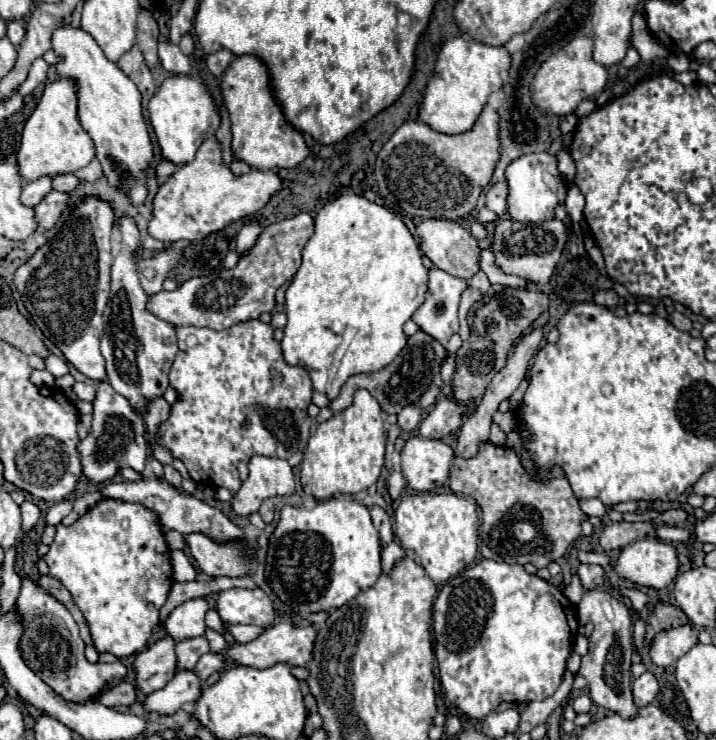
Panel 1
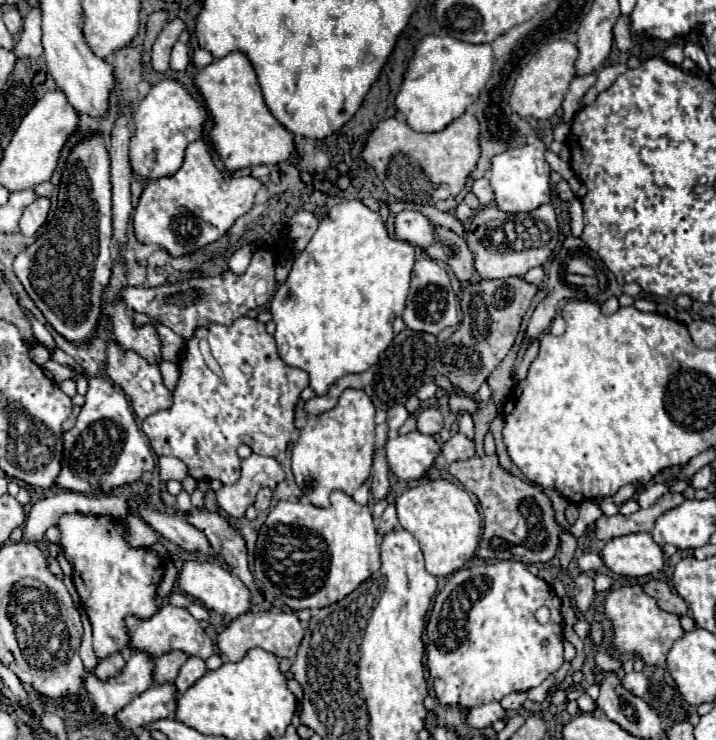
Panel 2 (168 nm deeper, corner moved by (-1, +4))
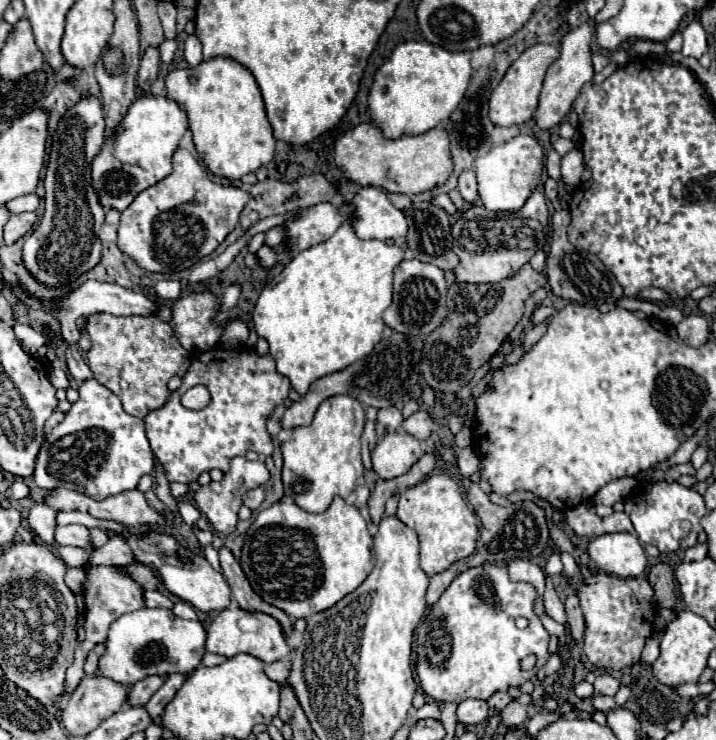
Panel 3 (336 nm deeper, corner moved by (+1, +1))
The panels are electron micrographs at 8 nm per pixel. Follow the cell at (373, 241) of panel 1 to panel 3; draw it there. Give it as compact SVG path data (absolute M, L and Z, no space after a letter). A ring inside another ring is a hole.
M345 222L329 240L293 256L281 274L263 288L253 310L253 326L257 336L269 342L269 356L275 360L277 372L289 378L293 390L305 394L309 384L317 378L333 370L343 370L349 362L373 350L385 326L381 314L389 306L393 294L393 268L403 260L403 254L403 248L383 240L359 240L351 224Z

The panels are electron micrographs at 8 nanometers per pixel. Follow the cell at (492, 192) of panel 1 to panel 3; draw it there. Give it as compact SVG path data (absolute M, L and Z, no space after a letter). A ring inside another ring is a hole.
M463 170L459 174L459 184L457 190L461 192L461 198L469 204L477 202L477 178L473 174L473 170Z

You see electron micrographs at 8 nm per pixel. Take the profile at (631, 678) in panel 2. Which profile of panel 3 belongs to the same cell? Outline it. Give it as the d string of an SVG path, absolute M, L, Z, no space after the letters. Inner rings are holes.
M599 674L597 676L597 680L593 682L593 694L591 694L591 698L595 698L595 696L615 696L615 692L619 690L619 680L617 678L613 678L613 676L609 676L609 674Z

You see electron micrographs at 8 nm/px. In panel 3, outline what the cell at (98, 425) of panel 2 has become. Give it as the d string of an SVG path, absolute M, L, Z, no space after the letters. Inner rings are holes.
M85 380L79 386L79 400L71 404L63 422L43 440L33 480L43 490L69 488L101 500L125 490L135 490L139 478L153 472L153 468L155 456L145 436L143 420L127 414L121 400L103 384Z

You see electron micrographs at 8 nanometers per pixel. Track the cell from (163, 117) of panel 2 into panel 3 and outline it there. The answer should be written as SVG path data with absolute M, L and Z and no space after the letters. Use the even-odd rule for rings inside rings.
M141 96L135 100L121 120L121 128L113 134L113 150L101 148L91 162L91 182L103 208L125 210L133 198L145 188L157 184L171 174L171 156L187 132L185 110L177 102L159 96Z

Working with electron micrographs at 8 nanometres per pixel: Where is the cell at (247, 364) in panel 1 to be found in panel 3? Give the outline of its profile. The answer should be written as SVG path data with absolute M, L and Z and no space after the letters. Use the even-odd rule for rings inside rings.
M213 348L205 354L199 354L191 362L189 370L185 372L181 388L171 392L167 402L161 408L151 410L145 416L145 430L147 430L151 450L157 458L157 462L163 466L167 480L187 484L187 482L197 482L199 474L209 472L211 468L221 468L225 472L225 470L229 470L231 458L245 456L247 450L255 450L261 456L269 456L273 452L273 442L265 430L265 422L267 422L269 414L275 410L275 406L283 404L289 390L291 390L289 380L281 378L281 374L277 374L275 362L273 362L273 358L269 358L269 354L257 356L251 350L239 352L239 350L223 350L223 348ZM197 384L203 384L209 390L211 402L203 410L189 410L181 404L181 396Z

